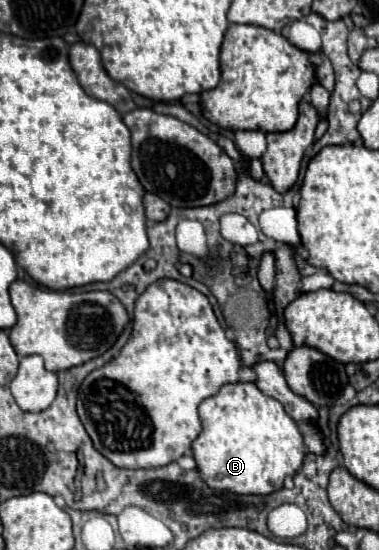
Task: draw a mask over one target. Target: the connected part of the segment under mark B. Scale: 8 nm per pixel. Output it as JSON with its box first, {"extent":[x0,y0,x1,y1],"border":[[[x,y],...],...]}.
{"extent":[191,383,307,495],"border":[[[255,383],[223,385],[219,393],[199,405],[203,431],[191,451],[205,483],[241,495],[269,495],[283,487],[285,477],[295,475],[307,455],[303,437],[283,405],[265,395]]]}

